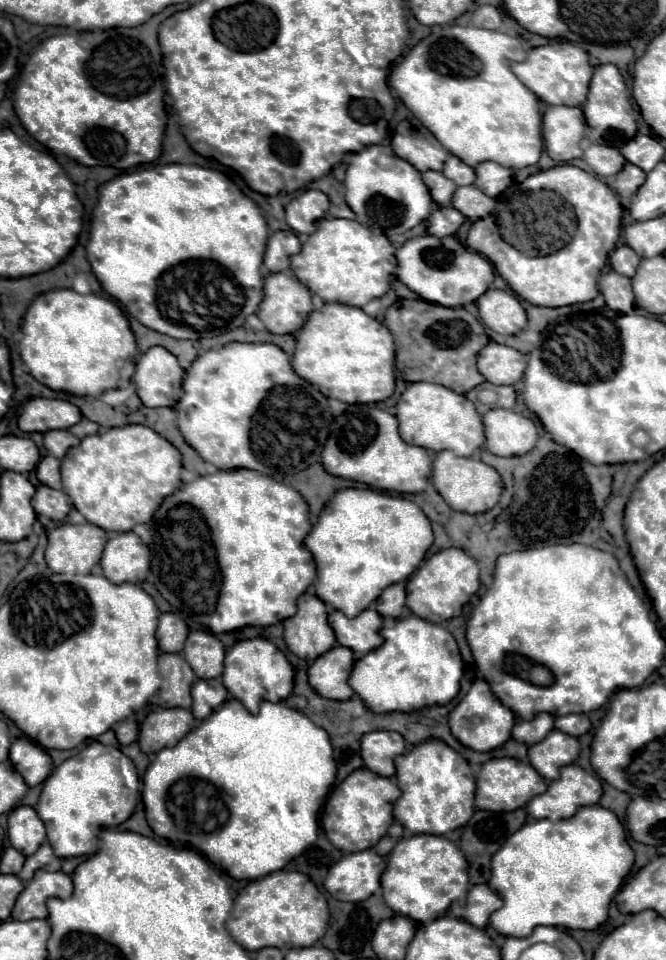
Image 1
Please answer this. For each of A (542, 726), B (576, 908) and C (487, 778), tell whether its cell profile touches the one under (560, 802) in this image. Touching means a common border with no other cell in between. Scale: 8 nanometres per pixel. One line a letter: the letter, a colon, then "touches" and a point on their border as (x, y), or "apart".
A: apart
B: touches (566, 817)
C: touches (537, 795)

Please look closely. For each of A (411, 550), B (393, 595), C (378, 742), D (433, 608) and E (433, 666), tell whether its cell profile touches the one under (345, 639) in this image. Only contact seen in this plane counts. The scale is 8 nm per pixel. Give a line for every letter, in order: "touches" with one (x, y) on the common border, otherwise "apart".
A: touches (349, 616)
B: touches (377, 611)
C: apart
D: apart
E: touches (376, 647)

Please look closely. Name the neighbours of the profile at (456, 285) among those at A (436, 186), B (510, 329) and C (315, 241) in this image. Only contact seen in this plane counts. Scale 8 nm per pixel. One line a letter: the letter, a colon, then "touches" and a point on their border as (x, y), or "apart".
A: apart
B: touches (482, 293)
C: touches (396, 261)

